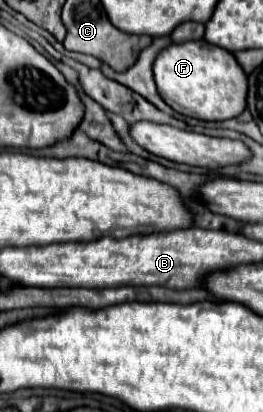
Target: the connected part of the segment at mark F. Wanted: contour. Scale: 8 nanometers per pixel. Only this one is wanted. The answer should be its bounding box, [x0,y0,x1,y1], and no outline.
[153,40,247,122]

